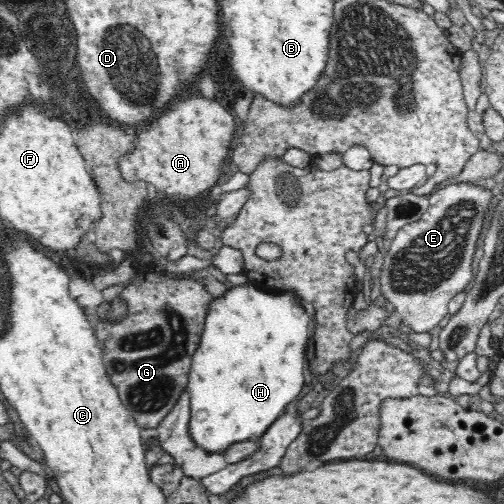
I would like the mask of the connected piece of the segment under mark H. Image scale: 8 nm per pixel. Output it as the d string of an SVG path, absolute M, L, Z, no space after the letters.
M248 279L243 284L230 286L225 292L218 297L212 297L211 303L208 305L207 315L205 316L200 340L196 350L191 354L192 360L188 373L188 382L184 386L189 392L191 403L191 418L190 418L190 433L198 446L206 451L213 453L221 452L234 441L243 441L250 438L252 435L260 436L268 425L280 416L280 412L286 408L286 404L294 400L304 386L304 356L310 350L311 338L306 335L309 317L306 313L306 308L302 305L300 295L286 287L283 289L274 289L272 291L264 291L258 285L252 283Z

